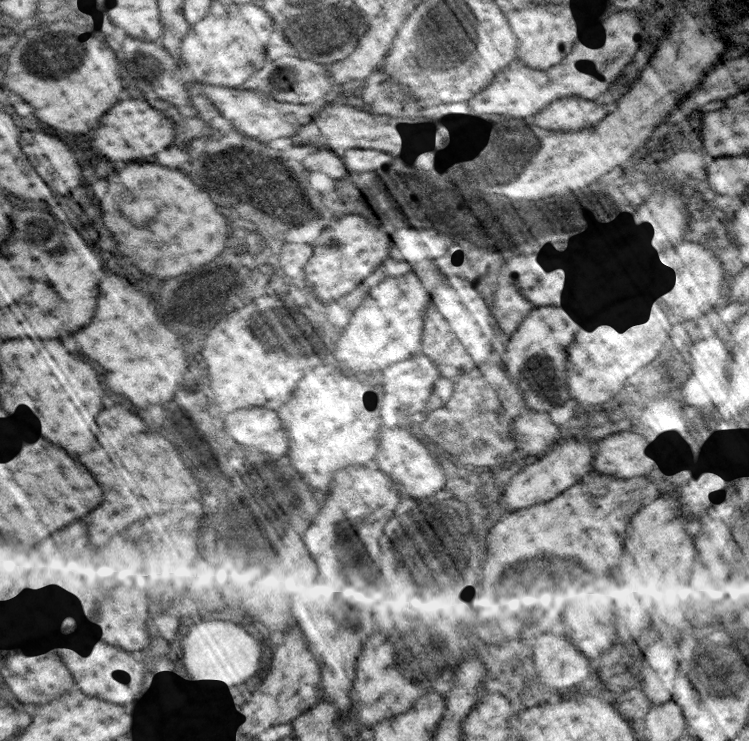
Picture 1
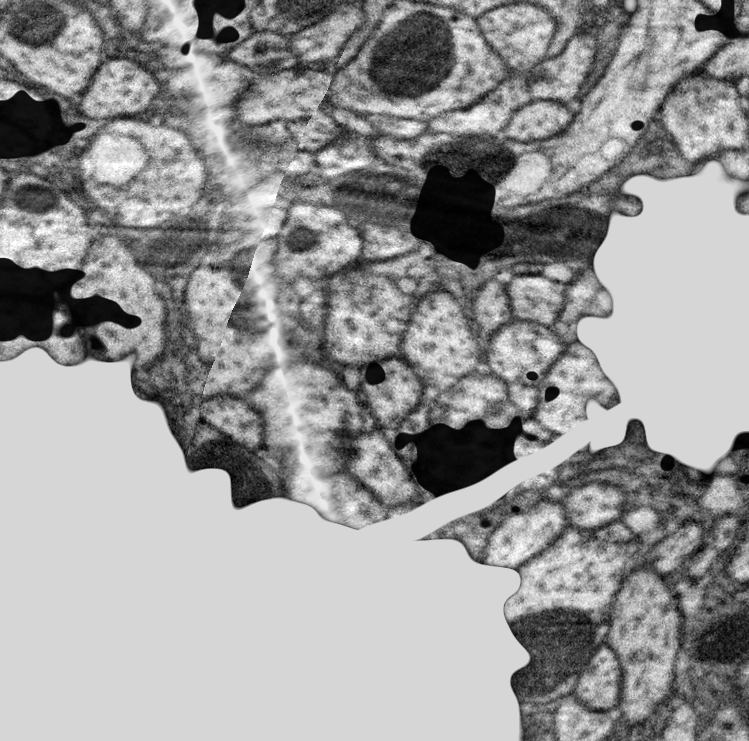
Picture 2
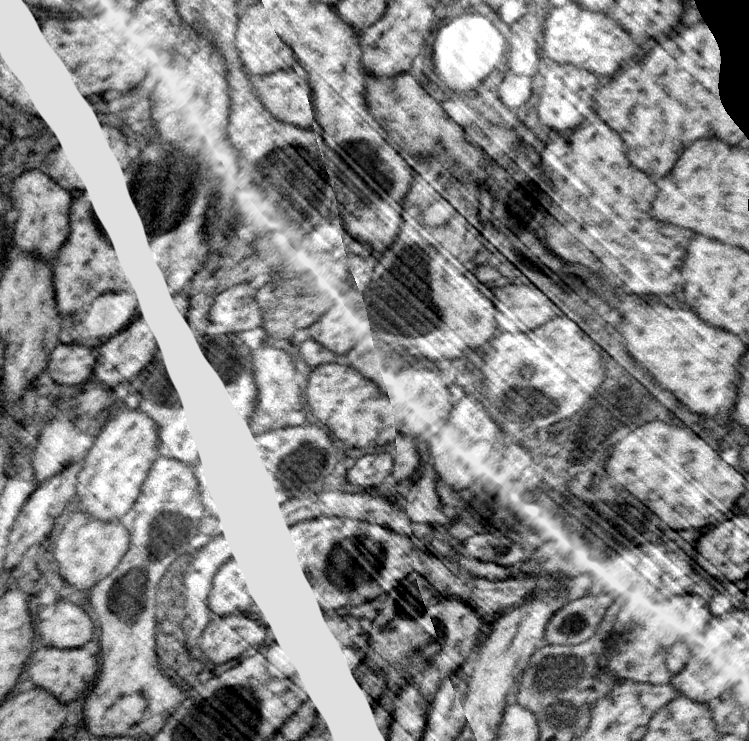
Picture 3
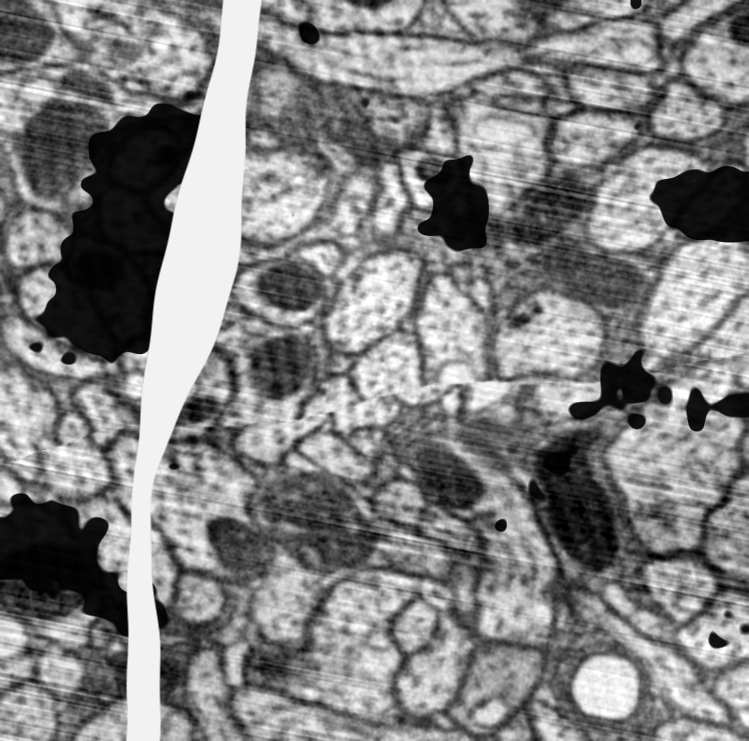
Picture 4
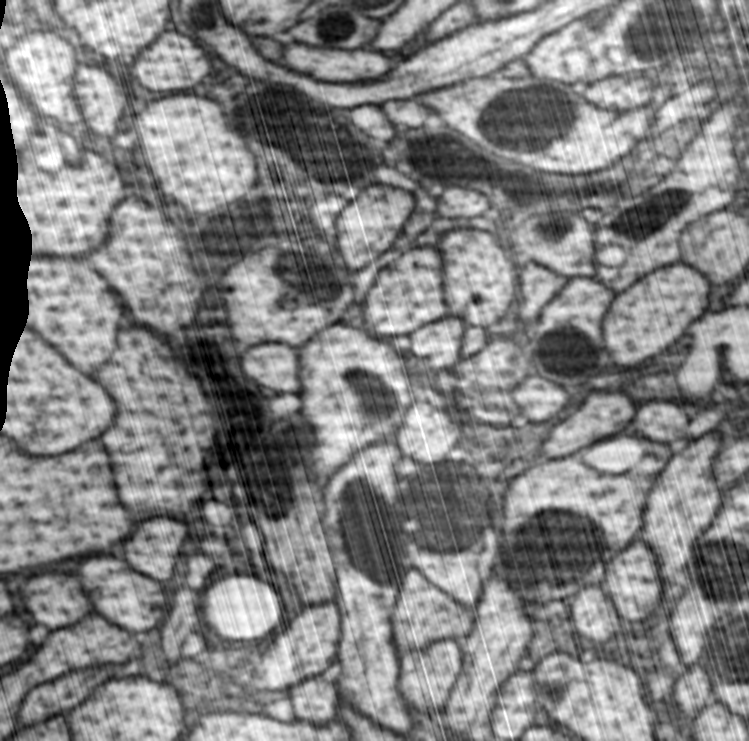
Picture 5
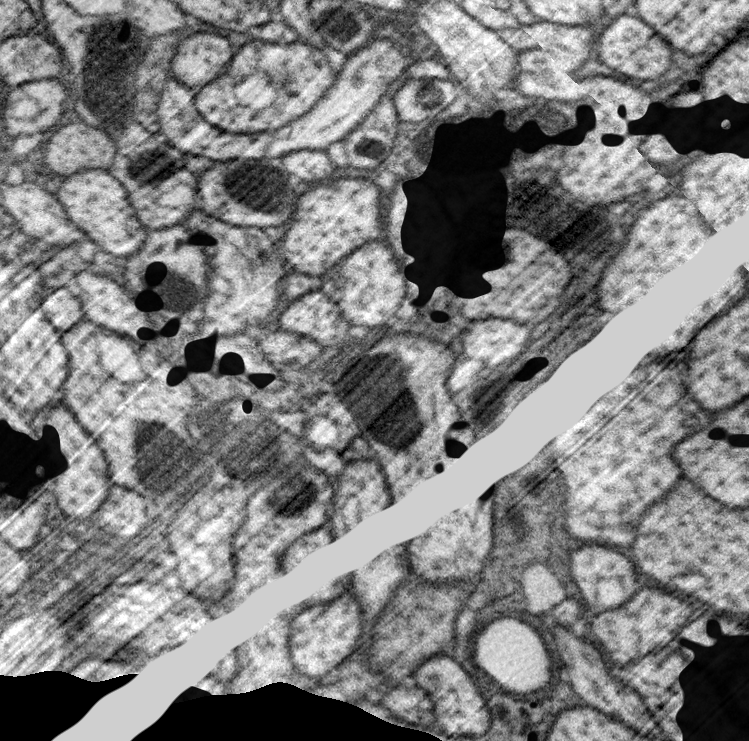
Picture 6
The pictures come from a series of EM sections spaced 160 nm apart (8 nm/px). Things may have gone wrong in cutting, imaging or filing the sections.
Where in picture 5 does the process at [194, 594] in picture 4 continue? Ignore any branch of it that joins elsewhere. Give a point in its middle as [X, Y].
[593, 616]

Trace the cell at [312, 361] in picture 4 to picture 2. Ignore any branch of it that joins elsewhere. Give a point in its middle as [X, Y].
[491, 308]

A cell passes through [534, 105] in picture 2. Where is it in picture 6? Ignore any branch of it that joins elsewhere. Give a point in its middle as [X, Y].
[199, 59]

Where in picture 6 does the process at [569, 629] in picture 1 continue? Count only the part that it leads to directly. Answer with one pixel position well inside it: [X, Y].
[81, 467]

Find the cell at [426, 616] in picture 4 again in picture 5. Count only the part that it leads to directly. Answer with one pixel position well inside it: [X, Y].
[423, 614]

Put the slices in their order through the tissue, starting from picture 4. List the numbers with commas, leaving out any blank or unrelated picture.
4, 6, 3, 5, 1, 2

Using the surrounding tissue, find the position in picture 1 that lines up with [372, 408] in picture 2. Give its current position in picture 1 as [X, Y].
[394, 393]

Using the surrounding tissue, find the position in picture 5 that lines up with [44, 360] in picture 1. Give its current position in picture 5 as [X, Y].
[72, 291]

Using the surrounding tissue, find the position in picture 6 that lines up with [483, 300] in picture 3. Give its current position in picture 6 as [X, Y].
[454, 366]

